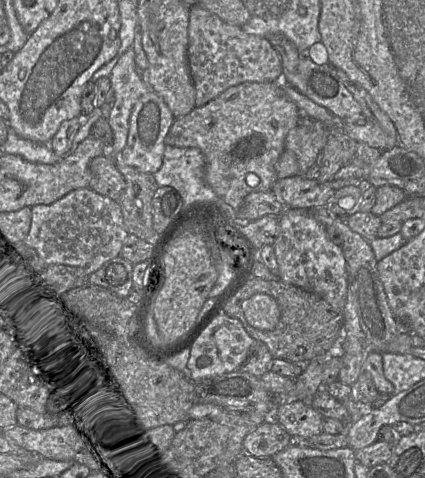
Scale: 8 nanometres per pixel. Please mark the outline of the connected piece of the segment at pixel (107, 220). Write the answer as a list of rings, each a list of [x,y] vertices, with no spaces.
[[[87,187],[73,190],[50,205],[32,206],[29,232],[22,243],[36,255],[43,267],[77,267],[90,275],[119,256],[128,235],[118,202]]]

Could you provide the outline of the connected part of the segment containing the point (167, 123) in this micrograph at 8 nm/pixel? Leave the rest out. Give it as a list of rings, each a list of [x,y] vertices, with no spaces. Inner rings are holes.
[[[149,89],[132,108],[129,118],[129,130],[126,145],[120,153],[120,160],[128,166],[144,173],[154,174],[163,162],[165,150],[164,139],[169,132],[174,116],[163,100],[155,91]]]

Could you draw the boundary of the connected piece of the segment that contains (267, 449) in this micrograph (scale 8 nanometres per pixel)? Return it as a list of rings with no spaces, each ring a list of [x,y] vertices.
[[[270,419],[244,438],[243,451],[257,458],[272,458],[290,444],[292,437],[278,422]]]

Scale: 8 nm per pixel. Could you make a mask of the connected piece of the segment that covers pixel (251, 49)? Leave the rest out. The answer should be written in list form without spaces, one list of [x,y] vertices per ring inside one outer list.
[[[198,4],[189,7],[188,65],[195,88],[195,107],[201,107],[231,86],[247,82],[282,82],[281,59],[269,41],[230,25]]]

